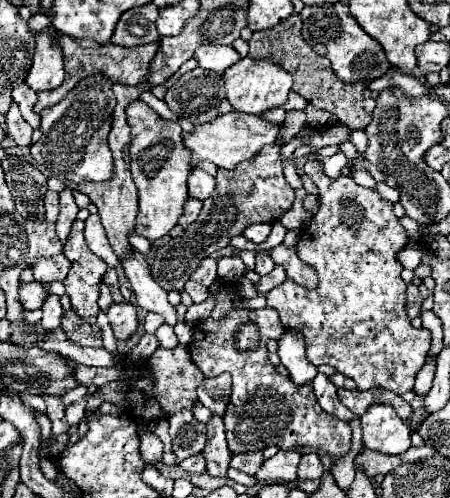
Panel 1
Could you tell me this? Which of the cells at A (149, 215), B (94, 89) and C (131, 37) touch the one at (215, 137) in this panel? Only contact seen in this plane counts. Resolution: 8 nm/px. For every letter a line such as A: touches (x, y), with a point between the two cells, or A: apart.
A: touches (189, 148)
B: apart
C: apart

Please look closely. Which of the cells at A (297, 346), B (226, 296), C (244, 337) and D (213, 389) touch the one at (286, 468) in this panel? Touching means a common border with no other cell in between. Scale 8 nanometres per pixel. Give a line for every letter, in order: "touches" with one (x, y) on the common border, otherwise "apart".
A: apart
B: touches (288, 449)
C: apart
D: apart

